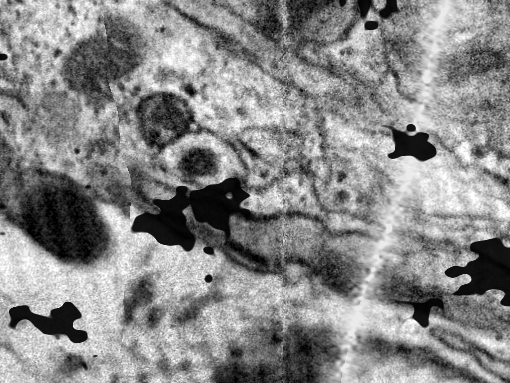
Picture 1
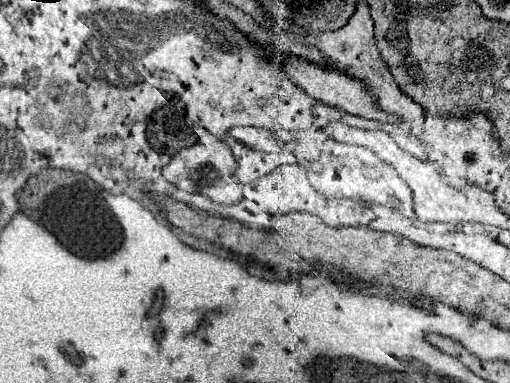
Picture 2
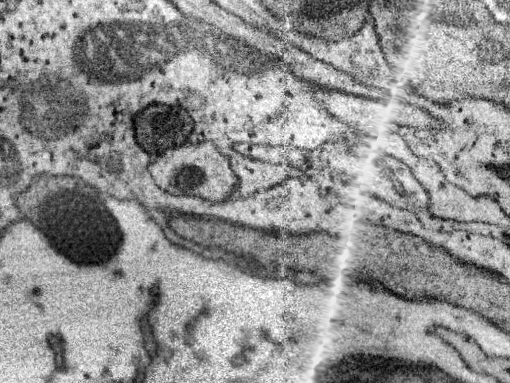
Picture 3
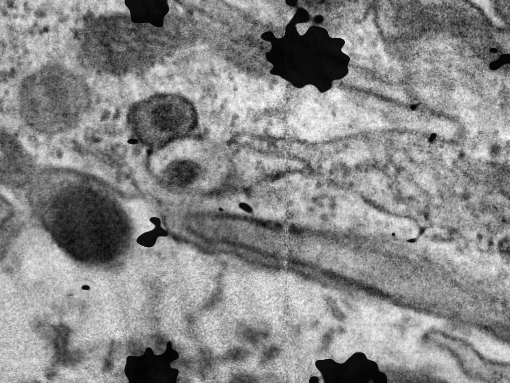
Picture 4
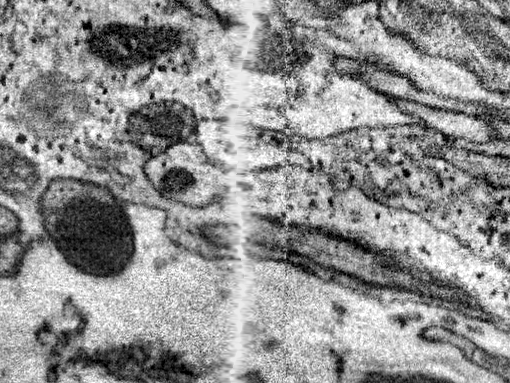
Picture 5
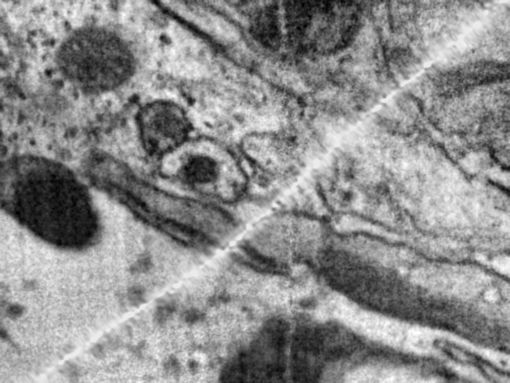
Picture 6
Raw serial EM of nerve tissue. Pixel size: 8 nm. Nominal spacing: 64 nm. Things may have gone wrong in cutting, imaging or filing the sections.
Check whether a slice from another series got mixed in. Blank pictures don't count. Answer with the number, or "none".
none

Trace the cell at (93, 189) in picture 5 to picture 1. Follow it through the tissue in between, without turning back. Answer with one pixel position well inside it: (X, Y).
(63, 219)

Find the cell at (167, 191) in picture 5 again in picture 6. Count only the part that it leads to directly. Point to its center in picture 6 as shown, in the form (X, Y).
(208, 165)

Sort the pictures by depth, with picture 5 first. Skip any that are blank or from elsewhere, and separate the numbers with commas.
5, 4, 3, 2, 1, 6

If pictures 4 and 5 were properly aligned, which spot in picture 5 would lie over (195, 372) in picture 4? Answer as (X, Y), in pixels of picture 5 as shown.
(196, 378)

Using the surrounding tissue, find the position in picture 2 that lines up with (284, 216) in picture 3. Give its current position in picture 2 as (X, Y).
(278, 201)

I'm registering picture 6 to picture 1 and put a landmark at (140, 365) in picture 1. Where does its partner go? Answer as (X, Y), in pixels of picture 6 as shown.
(147, 365)

